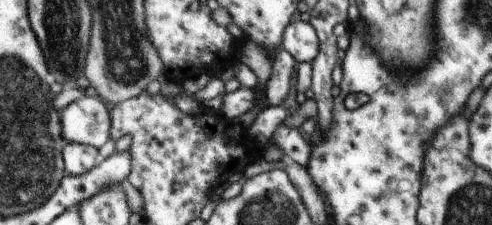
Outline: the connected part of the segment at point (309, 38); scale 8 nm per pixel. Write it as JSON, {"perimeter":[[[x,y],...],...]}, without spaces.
{"perimeter":[[[302,20],[289,23],[284,30],[281,46],[294,57],[297,64],[312,63],[318,55],[320,45],[315,29],[310,22]]]}

